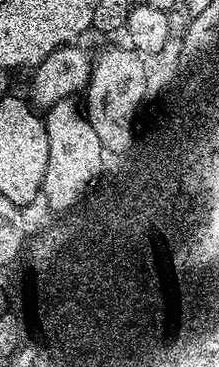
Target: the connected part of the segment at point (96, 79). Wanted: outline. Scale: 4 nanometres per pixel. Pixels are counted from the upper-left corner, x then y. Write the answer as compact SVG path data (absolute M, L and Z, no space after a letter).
M125 48L106 49L96 57L90 70L90 84L84 90L84 116L107 154L122 153L133 143L134 116L142 101L147 100L142 54L133 48Z

